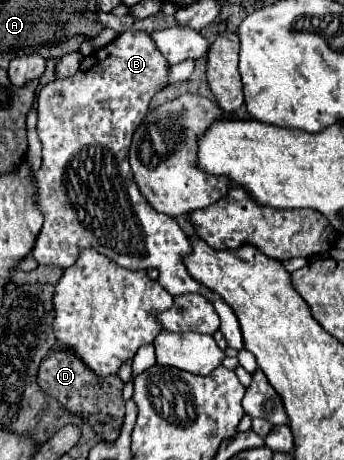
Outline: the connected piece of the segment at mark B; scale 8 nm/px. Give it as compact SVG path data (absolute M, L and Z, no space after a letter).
M123 32L105 48L83 58L79 70L73 76L53 80L39 90L37 134L43 144L43 164L37 170L35 178L39 184L39 208L45 214L45 222L37 236L33 258L45 266L69 268L79 260L81 250L91 248L127 270L155 268L159 270L161 286L171 296L199 292L207 300L211 300L221 318L221 332L227 344L235 350L243 350L243 336L233 310L219 296L215 296L205 286L195 282L183 266L183 258L191 252L187 236L183 236L183 230L179 228L175 218L161 216L159 212L153 212L149 204L145 204L145 196L141 196L141 190L137 188L133 172L129 168L127 156L133 132L145 118L153 96L167 86L169 86L169 62L155 48L149 34Z

